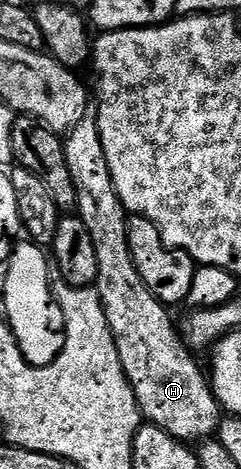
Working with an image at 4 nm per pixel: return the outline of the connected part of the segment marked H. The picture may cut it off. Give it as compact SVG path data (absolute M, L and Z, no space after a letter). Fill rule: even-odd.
M95 118L83 119L74 130L69 131L64 139L66 165L70 165L70 178L76 190L75 214L90 229L90 237L94 240L94 253L98 253L98 277L94 284L95 291L101 297L102 309L106 313L106 321L110 325L110 333L118 345L118 357L122 361L122 369L132 386L134 397L140 406L141 416L158 429L166 429L170 437L182 443L199 445L215 436L222 418L222 408L212 391L209 376L196 364L197 356L184 344L177 324L172 324L172 315L165 304L159 303L146 289L146 281L138 273L134 265L134 257L130 257L128 244L129 211L122 205L118 193L114 189L114 181L110 177L110 165L106 165L106 149L102 149L102 137L96 128Z

